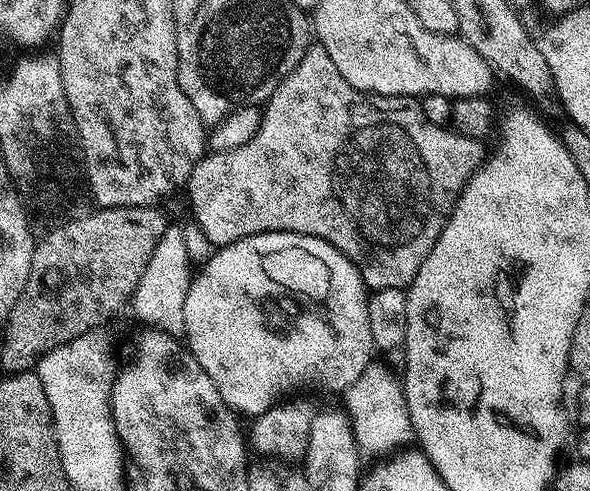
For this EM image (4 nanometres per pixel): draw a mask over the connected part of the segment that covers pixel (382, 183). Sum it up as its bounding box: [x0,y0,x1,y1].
[186,42,486,290]

